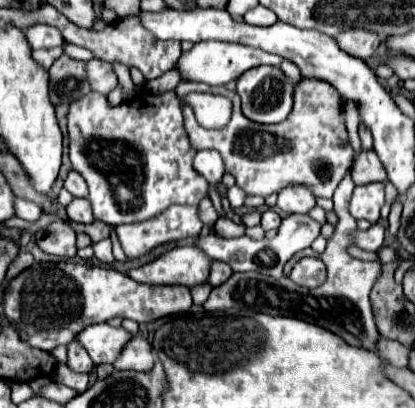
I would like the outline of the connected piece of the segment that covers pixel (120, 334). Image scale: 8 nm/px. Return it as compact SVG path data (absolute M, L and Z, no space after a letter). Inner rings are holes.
M107 323L91 325L85 331L81 331L75 339L87 349L93 363L115 363L117 355L121 355L121 347L131 339L133 335L125 331L123 327L111 327Z

